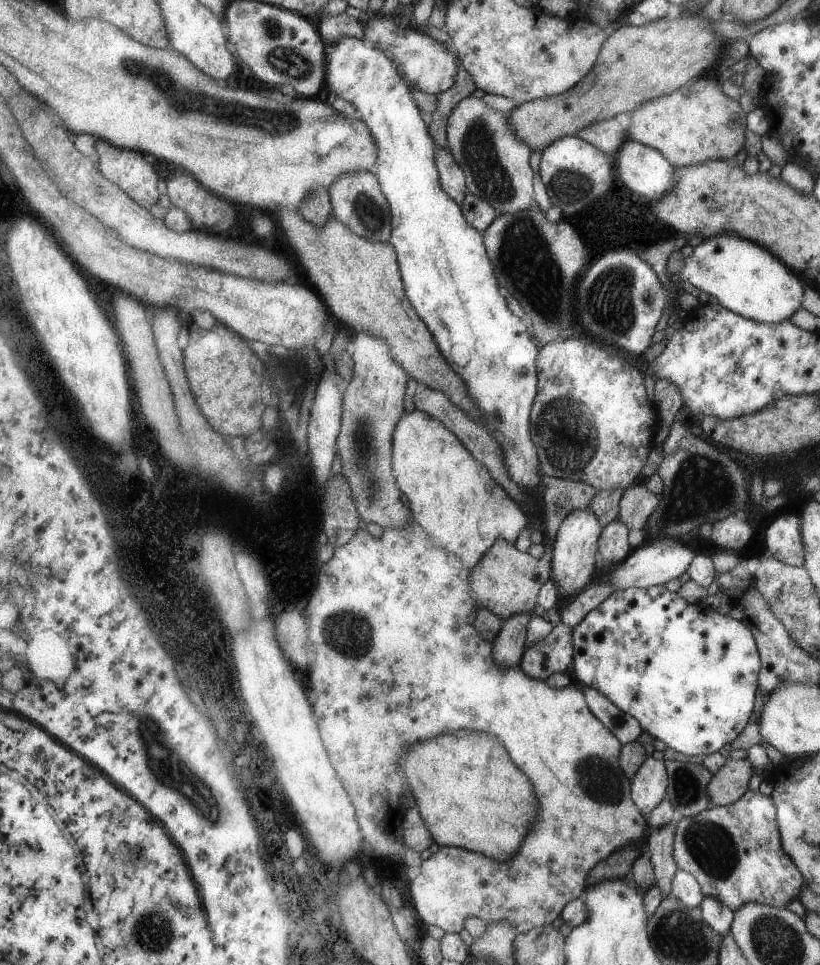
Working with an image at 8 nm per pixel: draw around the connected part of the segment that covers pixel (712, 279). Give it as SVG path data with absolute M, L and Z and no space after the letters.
M720 234L704 239L693 248L692 254L685 258L681 285L692 284L700 292L715 296L721 306L743 315L744 318L762 324L778 324L791 320L802 308L804 298L802 282L786 265L782 266L780 261L768 250L748 239Z

